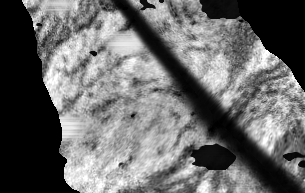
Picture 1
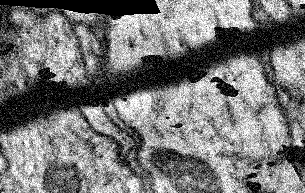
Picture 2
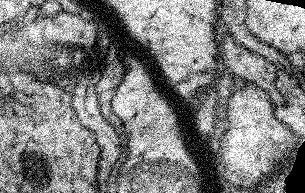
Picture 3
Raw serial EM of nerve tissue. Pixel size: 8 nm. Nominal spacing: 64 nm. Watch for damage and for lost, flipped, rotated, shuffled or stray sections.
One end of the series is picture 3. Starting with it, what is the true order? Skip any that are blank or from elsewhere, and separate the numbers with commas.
3, 2, 1

